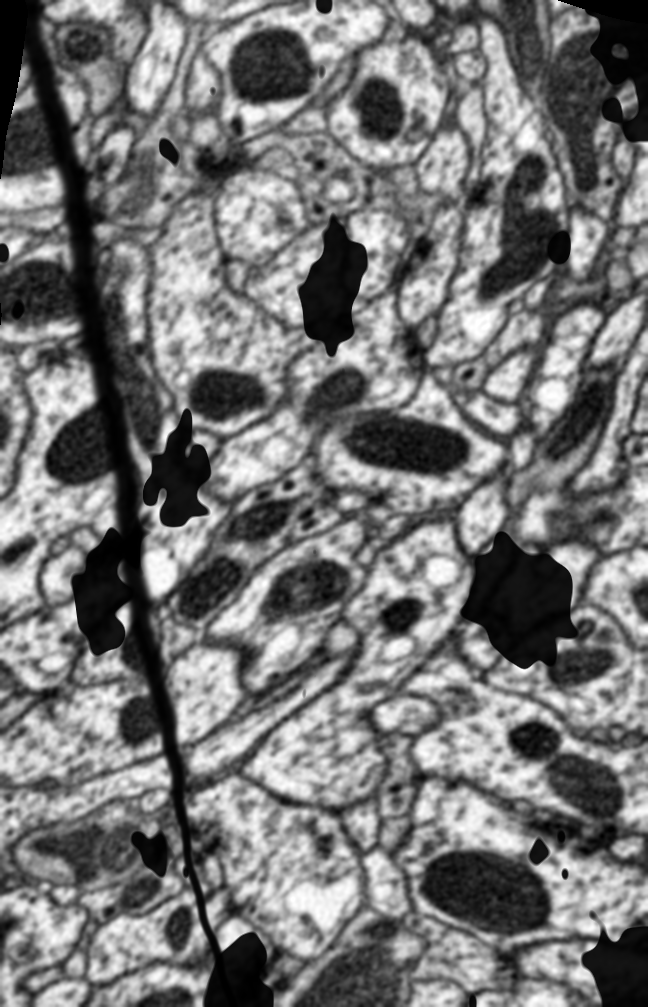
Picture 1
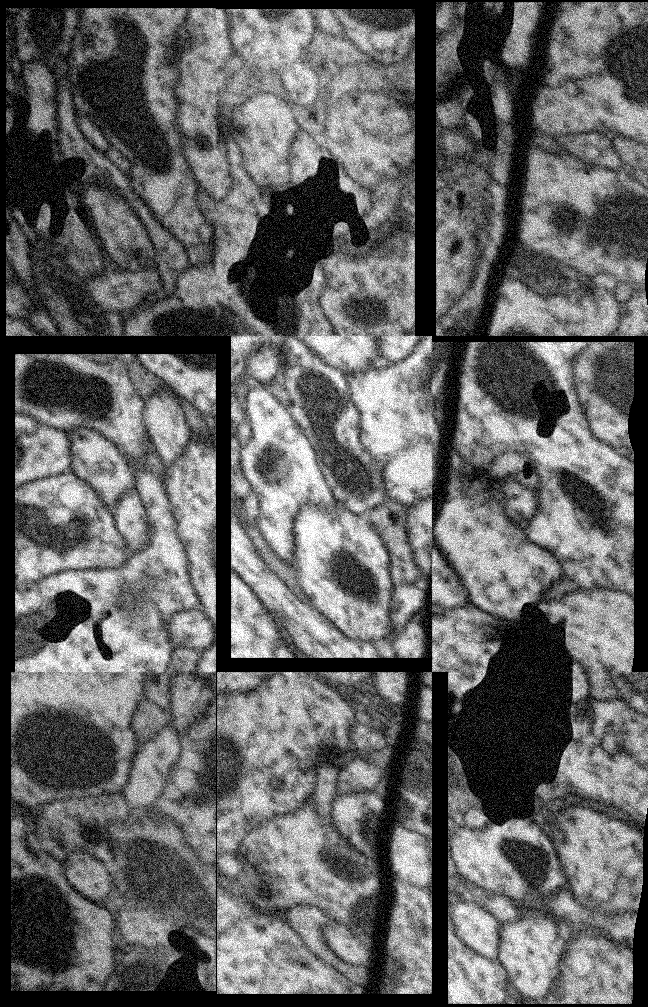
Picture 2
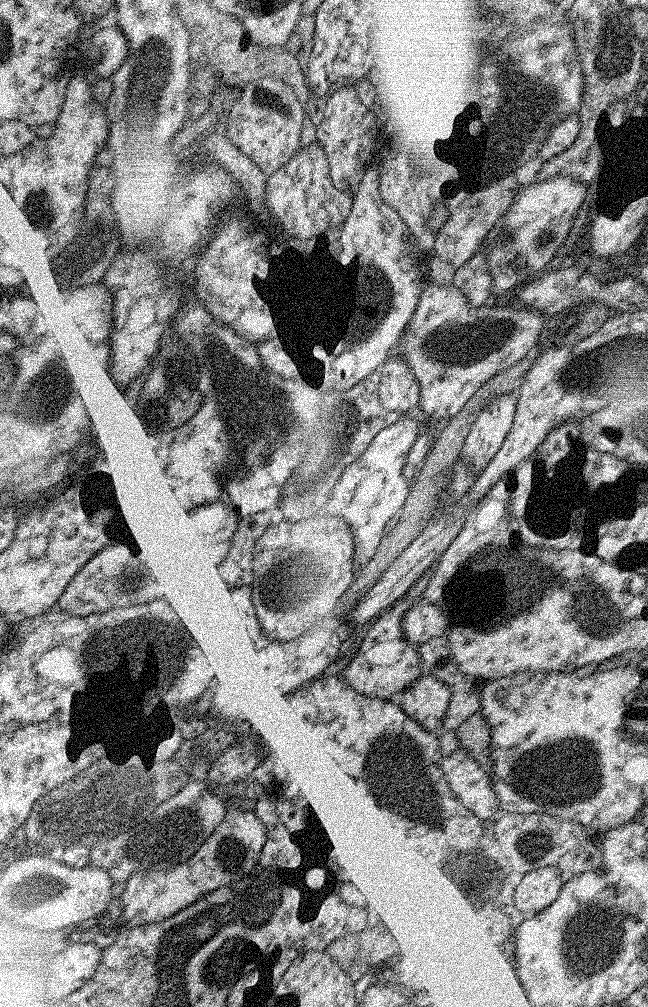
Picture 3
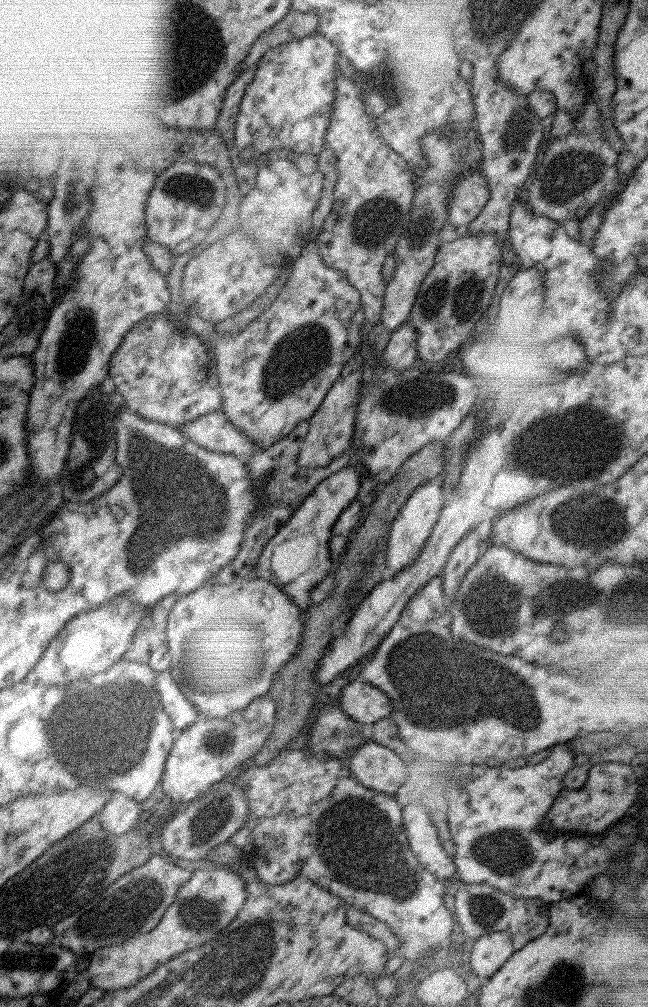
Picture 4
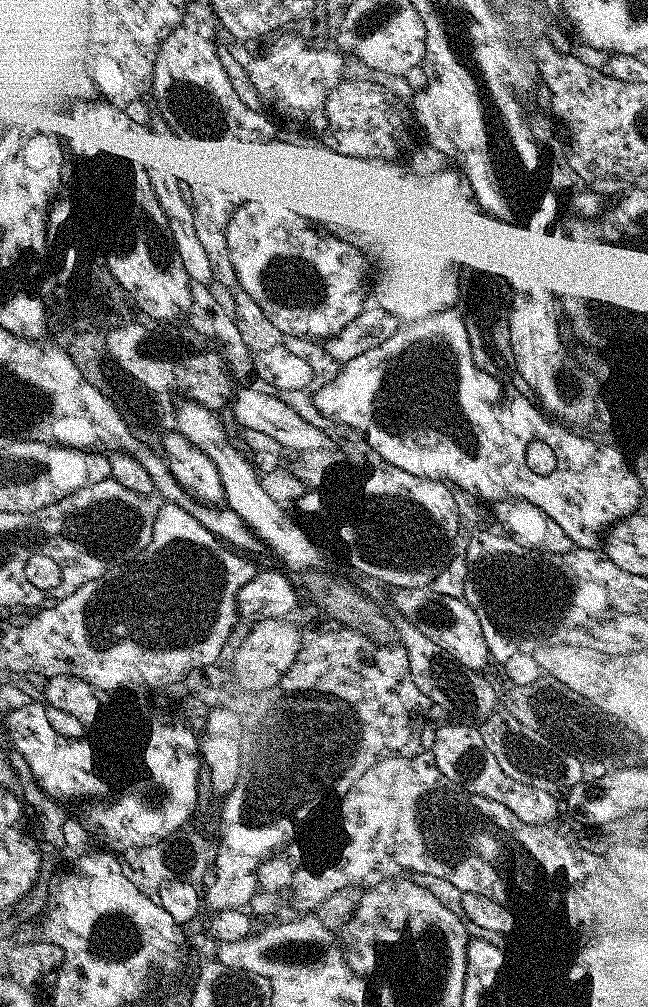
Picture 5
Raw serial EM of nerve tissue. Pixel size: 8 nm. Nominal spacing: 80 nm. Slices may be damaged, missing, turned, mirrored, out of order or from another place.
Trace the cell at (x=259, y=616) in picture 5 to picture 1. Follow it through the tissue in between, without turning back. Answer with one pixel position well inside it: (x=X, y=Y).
(x=407, y=715)

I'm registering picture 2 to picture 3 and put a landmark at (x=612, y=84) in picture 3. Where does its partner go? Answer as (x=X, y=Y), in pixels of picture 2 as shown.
(x=45, y=62)

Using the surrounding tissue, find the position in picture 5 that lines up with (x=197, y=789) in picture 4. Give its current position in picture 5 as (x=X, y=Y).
(x=456, y=653)

